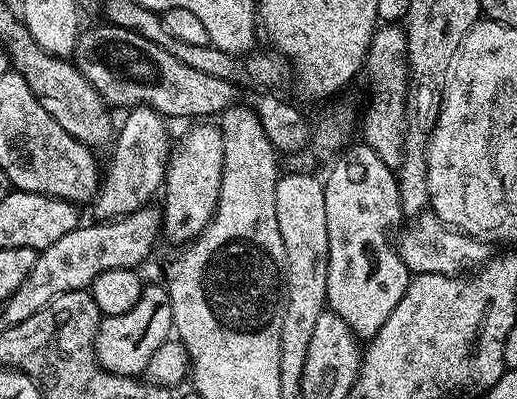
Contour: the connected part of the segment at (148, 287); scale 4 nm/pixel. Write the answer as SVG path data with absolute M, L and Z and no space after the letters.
M145 284L138 304L124 314L103 316L95 337L95 355L99 364L115 375L138 377L148 368L154 353L173 332L173 307L163 285Z

